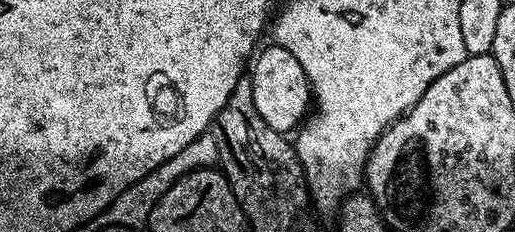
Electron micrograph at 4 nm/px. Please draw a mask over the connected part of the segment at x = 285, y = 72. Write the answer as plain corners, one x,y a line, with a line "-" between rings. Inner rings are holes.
275,43
269,46
269,49
261,48
250,65
254,107
258,107
258,115
262,115
262,120
274,127
274,131
288,135
304,124
310,112
314,101
312,84
306,79
306,71
302,71
302,63
298,63
290,51

